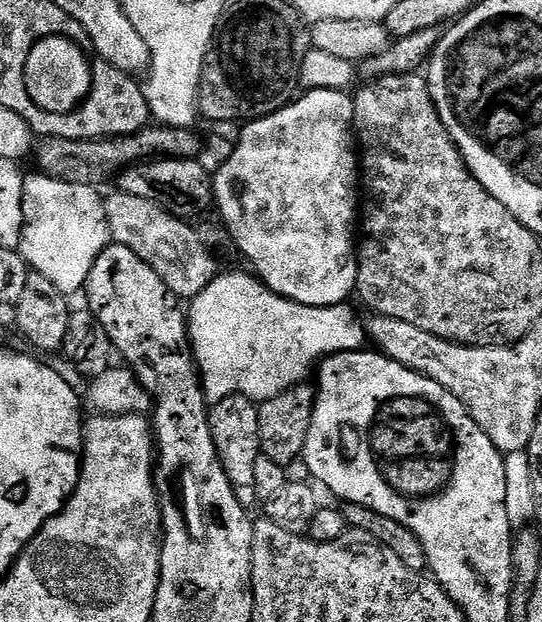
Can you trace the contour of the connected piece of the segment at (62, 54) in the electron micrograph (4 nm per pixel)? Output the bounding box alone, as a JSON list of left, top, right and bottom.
[25,34,94,115]

